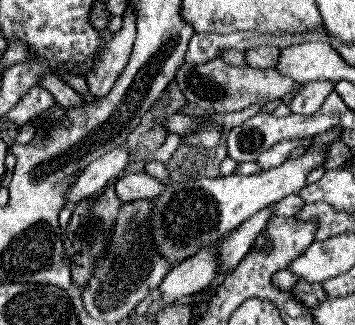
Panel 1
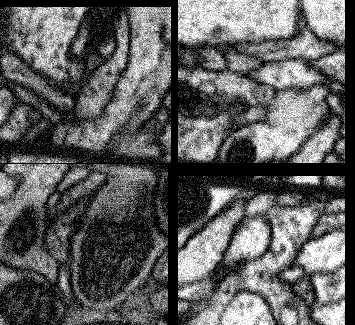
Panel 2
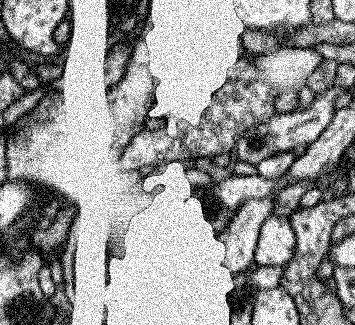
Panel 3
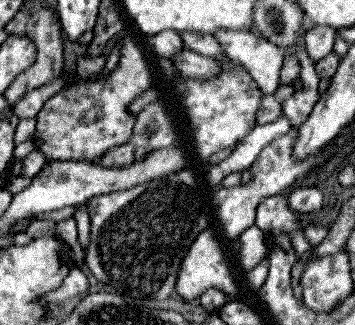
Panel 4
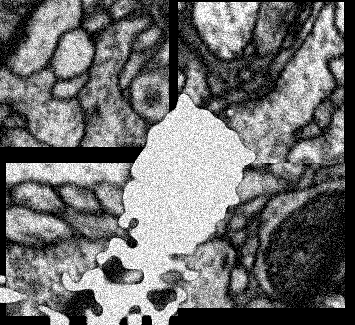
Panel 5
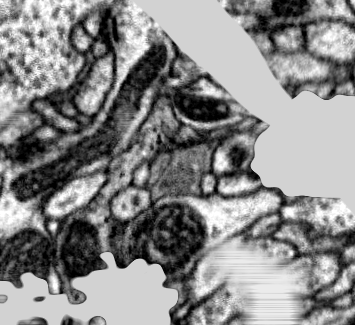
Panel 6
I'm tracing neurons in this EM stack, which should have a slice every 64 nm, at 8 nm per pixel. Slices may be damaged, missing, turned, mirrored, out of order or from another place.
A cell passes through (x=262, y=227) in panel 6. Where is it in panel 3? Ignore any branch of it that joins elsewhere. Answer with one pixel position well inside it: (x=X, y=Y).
(x=315, y=196)

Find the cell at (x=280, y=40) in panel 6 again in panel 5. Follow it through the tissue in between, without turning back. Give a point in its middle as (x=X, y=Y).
(x=84, y=201)

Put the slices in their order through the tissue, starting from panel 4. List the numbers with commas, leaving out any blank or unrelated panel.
4, 5, 3, 2, 1, 6

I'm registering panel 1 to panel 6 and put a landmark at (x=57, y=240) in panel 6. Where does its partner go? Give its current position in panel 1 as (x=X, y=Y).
(x=68, y=228)

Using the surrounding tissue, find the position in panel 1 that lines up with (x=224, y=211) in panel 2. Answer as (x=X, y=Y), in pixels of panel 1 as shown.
(x=235, y=220)

